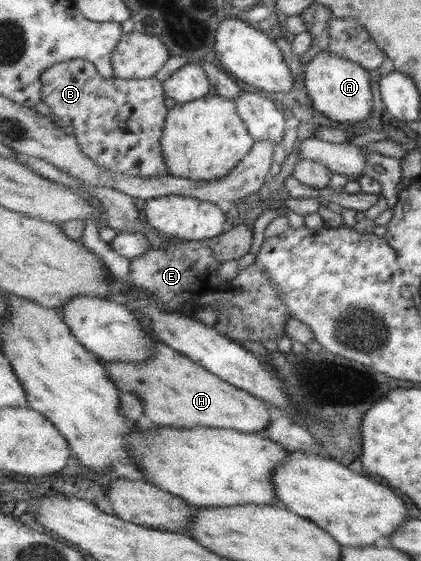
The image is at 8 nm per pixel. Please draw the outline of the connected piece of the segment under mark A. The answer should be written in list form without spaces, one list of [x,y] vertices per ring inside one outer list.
[[[328,49],[318,52],[305,67],[305,88],[316,113],[329,118],[332,123],[357,124],[370,118],[374,95],[368,69],[352,60],[340,58]]]

